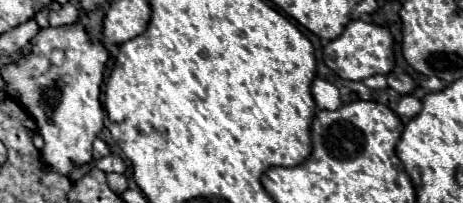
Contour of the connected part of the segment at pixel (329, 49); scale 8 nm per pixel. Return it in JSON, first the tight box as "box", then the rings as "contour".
{"box":[323,20,393,80],"contour":[[[351,20],[343,34],[323,48],[323,62],[345,80],[365,80],[375,74],[389,74],[393,68],[393,36],[387,28]]]}

